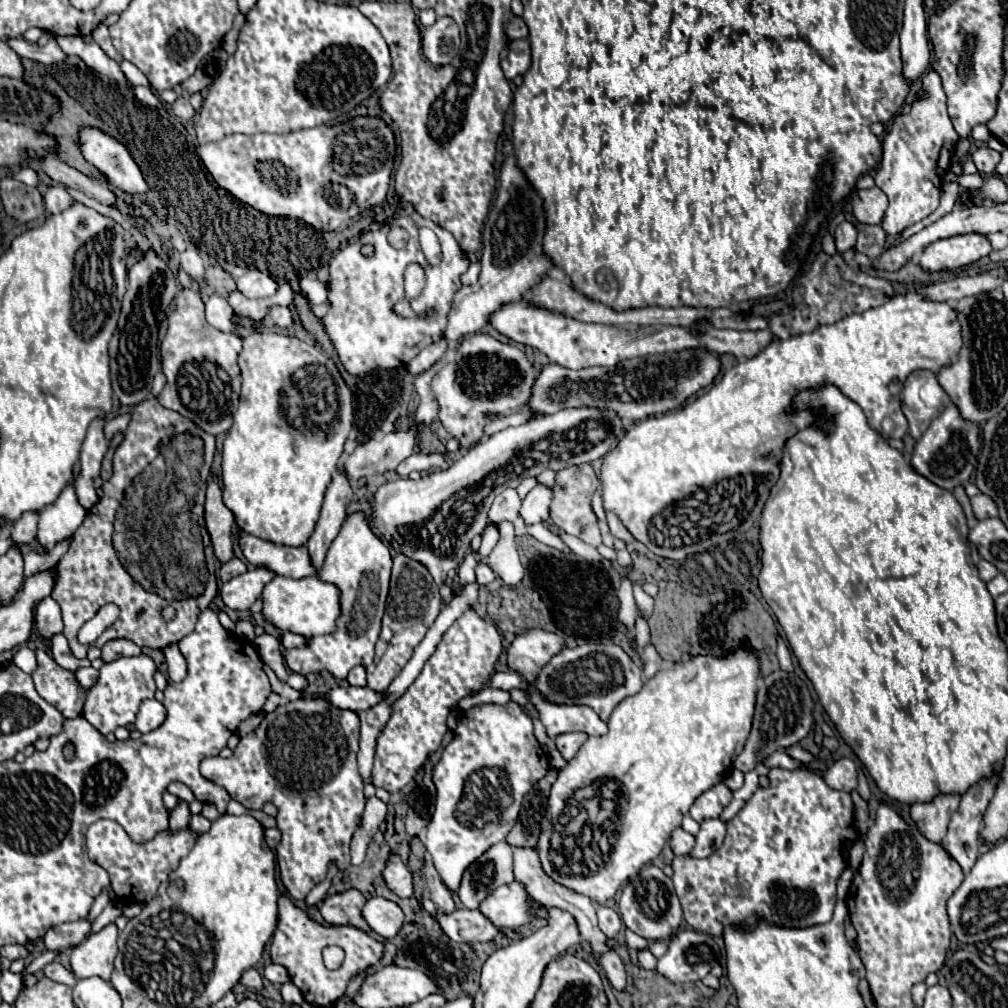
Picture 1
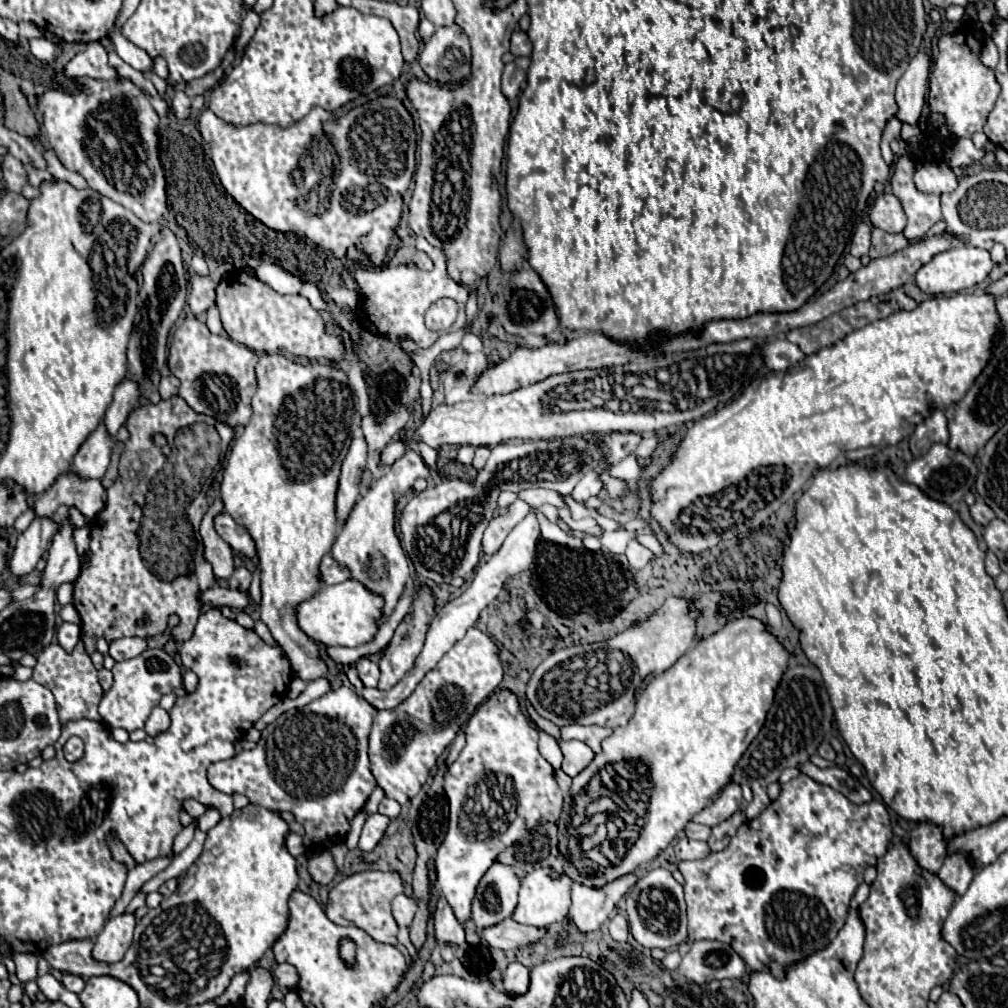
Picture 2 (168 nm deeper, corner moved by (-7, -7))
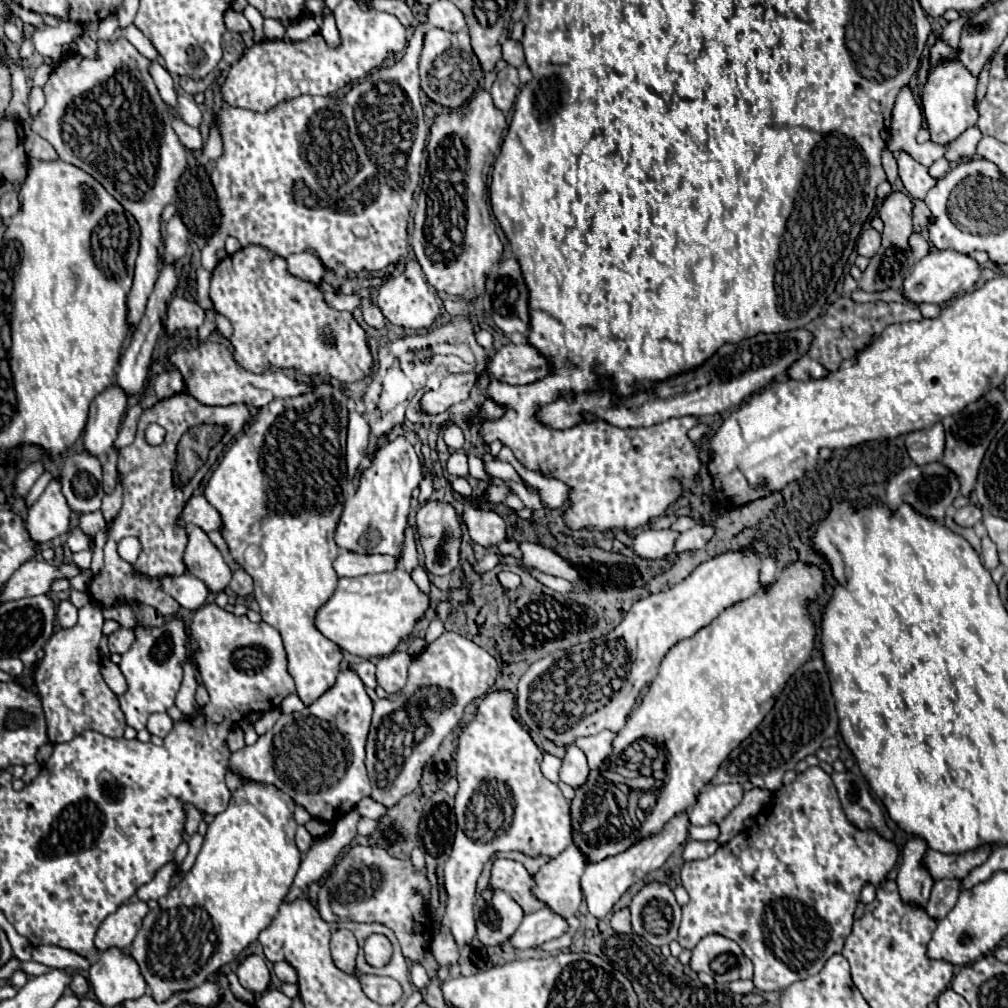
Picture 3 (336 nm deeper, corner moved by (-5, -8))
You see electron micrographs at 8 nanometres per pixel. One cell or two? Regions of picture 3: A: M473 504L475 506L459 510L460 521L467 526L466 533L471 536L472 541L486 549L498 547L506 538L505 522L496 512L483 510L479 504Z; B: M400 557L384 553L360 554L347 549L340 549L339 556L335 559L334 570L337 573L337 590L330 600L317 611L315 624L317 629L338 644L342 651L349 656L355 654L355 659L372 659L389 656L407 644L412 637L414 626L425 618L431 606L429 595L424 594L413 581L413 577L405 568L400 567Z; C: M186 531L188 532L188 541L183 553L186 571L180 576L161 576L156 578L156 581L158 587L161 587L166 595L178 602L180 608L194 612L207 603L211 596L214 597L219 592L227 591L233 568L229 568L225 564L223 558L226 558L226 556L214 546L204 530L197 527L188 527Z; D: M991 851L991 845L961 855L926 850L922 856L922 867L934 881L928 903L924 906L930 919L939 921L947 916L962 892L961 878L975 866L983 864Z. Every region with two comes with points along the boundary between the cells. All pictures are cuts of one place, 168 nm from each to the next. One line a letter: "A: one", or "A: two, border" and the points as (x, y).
A: one
B: two, border (399, 567), (397, 566), (390, 571), (379, 573), (338, 577)
C: two, border (185, 571), (194, 575), (211, 595)
D: two, border (934, 881), (944, 878), (956, 878), (959, 881)

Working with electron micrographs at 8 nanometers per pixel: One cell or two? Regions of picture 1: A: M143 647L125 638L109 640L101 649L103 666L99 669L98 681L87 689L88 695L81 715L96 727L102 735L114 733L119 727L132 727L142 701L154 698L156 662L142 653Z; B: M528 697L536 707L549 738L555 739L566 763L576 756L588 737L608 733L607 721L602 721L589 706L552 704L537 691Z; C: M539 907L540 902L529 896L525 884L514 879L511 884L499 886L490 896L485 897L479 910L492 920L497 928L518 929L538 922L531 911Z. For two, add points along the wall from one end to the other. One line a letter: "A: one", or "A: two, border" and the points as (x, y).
A: two, border (141, 653), (138, 655), (120, 656), (104, 663)
B: two, border (589, 736), (581, 731), (570, 731), (560, 733), (554, 738)
C: one

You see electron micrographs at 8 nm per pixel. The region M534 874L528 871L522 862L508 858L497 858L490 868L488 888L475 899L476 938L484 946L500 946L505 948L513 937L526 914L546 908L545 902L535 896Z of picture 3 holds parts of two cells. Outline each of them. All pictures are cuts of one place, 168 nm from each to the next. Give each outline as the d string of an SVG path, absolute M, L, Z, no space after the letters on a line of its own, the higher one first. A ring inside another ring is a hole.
M497 858L490 868L488 887L503 891L519 904L524 915L546 908L545 902L535 896L534 874L522 862L508 858Z
M489 887L475 899L476 938L484 946L505 948L513 937L524 913L519 904L505 895L503 891L490 890Z

